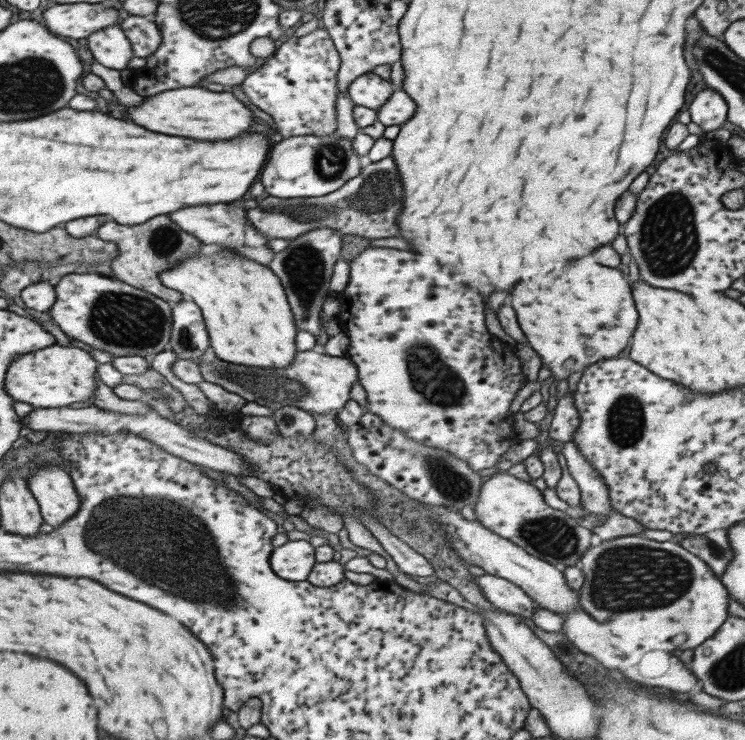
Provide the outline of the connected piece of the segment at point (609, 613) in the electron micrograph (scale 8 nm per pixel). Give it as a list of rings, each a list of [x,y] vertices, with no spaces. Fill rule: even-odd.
[[[631,535],[601,541],[583,552],[577,566],[583,573],[583,584],[577,596],[580,608],[595,622],[609,624],[615,634],[619,632],[639,632],[643,646],[652,652],[660,650],[689,650],[695,648],[715,634],[719,625],[728,617],[729,594],[725,586],[715,578],[715,573],[705,562],[695,558],[677,542],[657,542],[643,536]],[[645,600],[659,600],[661,604],[645,606]]]

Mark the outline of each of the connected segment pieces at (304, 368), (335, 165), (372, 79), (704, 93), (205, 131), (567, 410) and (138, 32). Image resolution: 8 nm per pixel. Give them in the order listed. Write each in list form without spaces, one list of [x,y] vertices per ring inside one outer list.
[[[310,349],[297,351],[292,362],[283,369],[229,364],[220,360],[217,355],[205,362],[203,356],[204,353],[195,361],[203,381],[217,384],[227,392],[241,396],[246,402],[255,402],[269,409],[291,405],[308,413],[337,412],[350,398],[349,389],[358,380],[355,366],[347,360],[346,356],[318,354]]]
[[[335,132],[323,136],[307,134],[283,138],[267,150],[267,160],[261,168],[259,182],[264,186],[264,193],[275,198],[315,198],[325,196],[341,188],[351,178],[355,178],[365,162],[365,159],[359,158],[355,149],[351,147],[351,139],[335,135]]]
[[[369,71],[352,80],[346,94],[354,105],[377,110],[383,102],[389,99],[393,90],[394,87],[389,81]]]
[[[706,87],[695,94],[688,112],[690,121],[707,133],[720,128],[726,120],[726,102],[717,91]]]
[[[203,87],[177,88],[177,90],[163,90],[153,96],[143,97],[139,106],[127,108],[127,120],[143,126],[151,132],[171,134],[171,136],[193,138],[204,141],[229,139],[249,131],[253,113],[240,102],[230,91],[212,92]]]
[[[567,390],[562,396],[556,396],[548,436],[552,440],[558,440],[562,443],[569,442],[571,441],[571,434],[575,432],[577,426],[579,426],[579,415],[573,406],[571,394]]]
[[[129,15],[117,26],[127,35],[133,56],[137,58],[145,59],[161,44],[161,33],[150,18]]]

